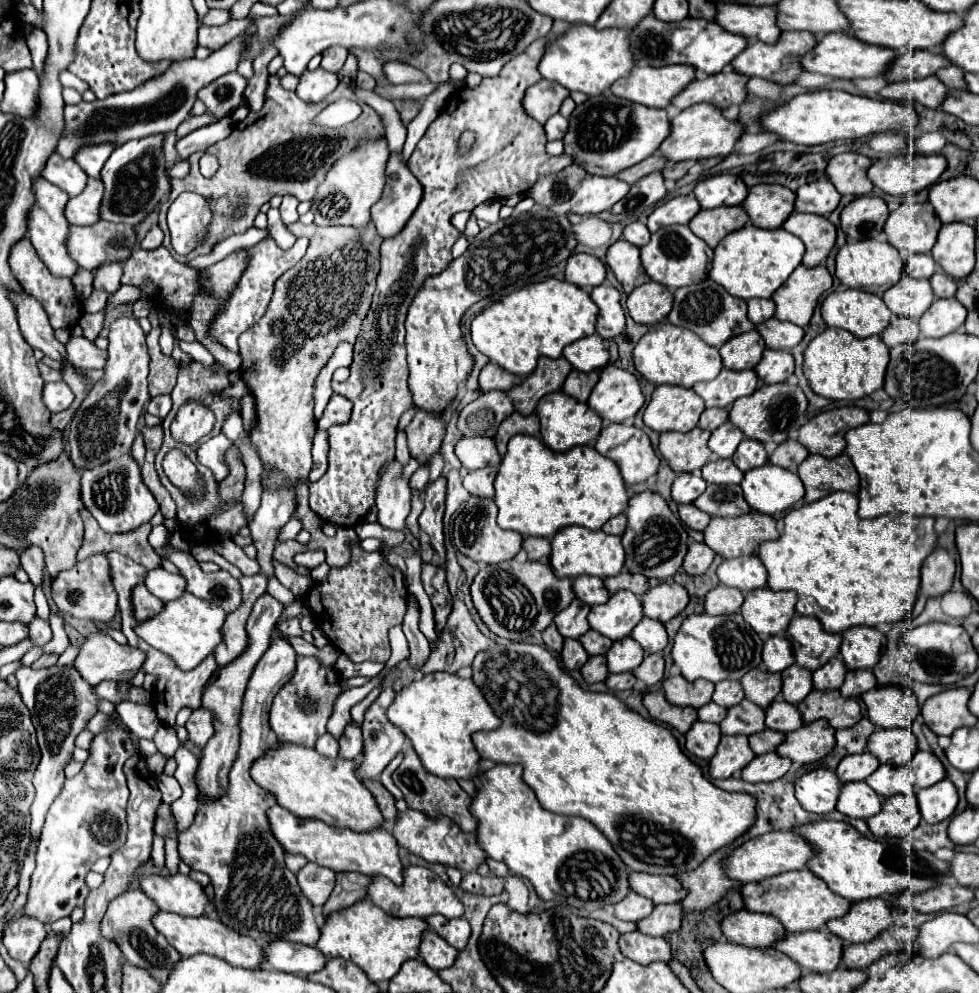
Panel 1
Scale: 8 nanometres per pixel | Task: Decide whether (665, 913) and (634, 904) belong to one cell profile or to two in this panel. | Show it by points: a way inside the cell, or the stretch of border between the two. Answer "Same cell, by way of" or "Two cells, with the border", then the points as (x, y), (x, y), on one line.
Two cells, with the border (635, 923), (637, 923), (640, 919), (645, 919), (652, 912), (654, 904)

